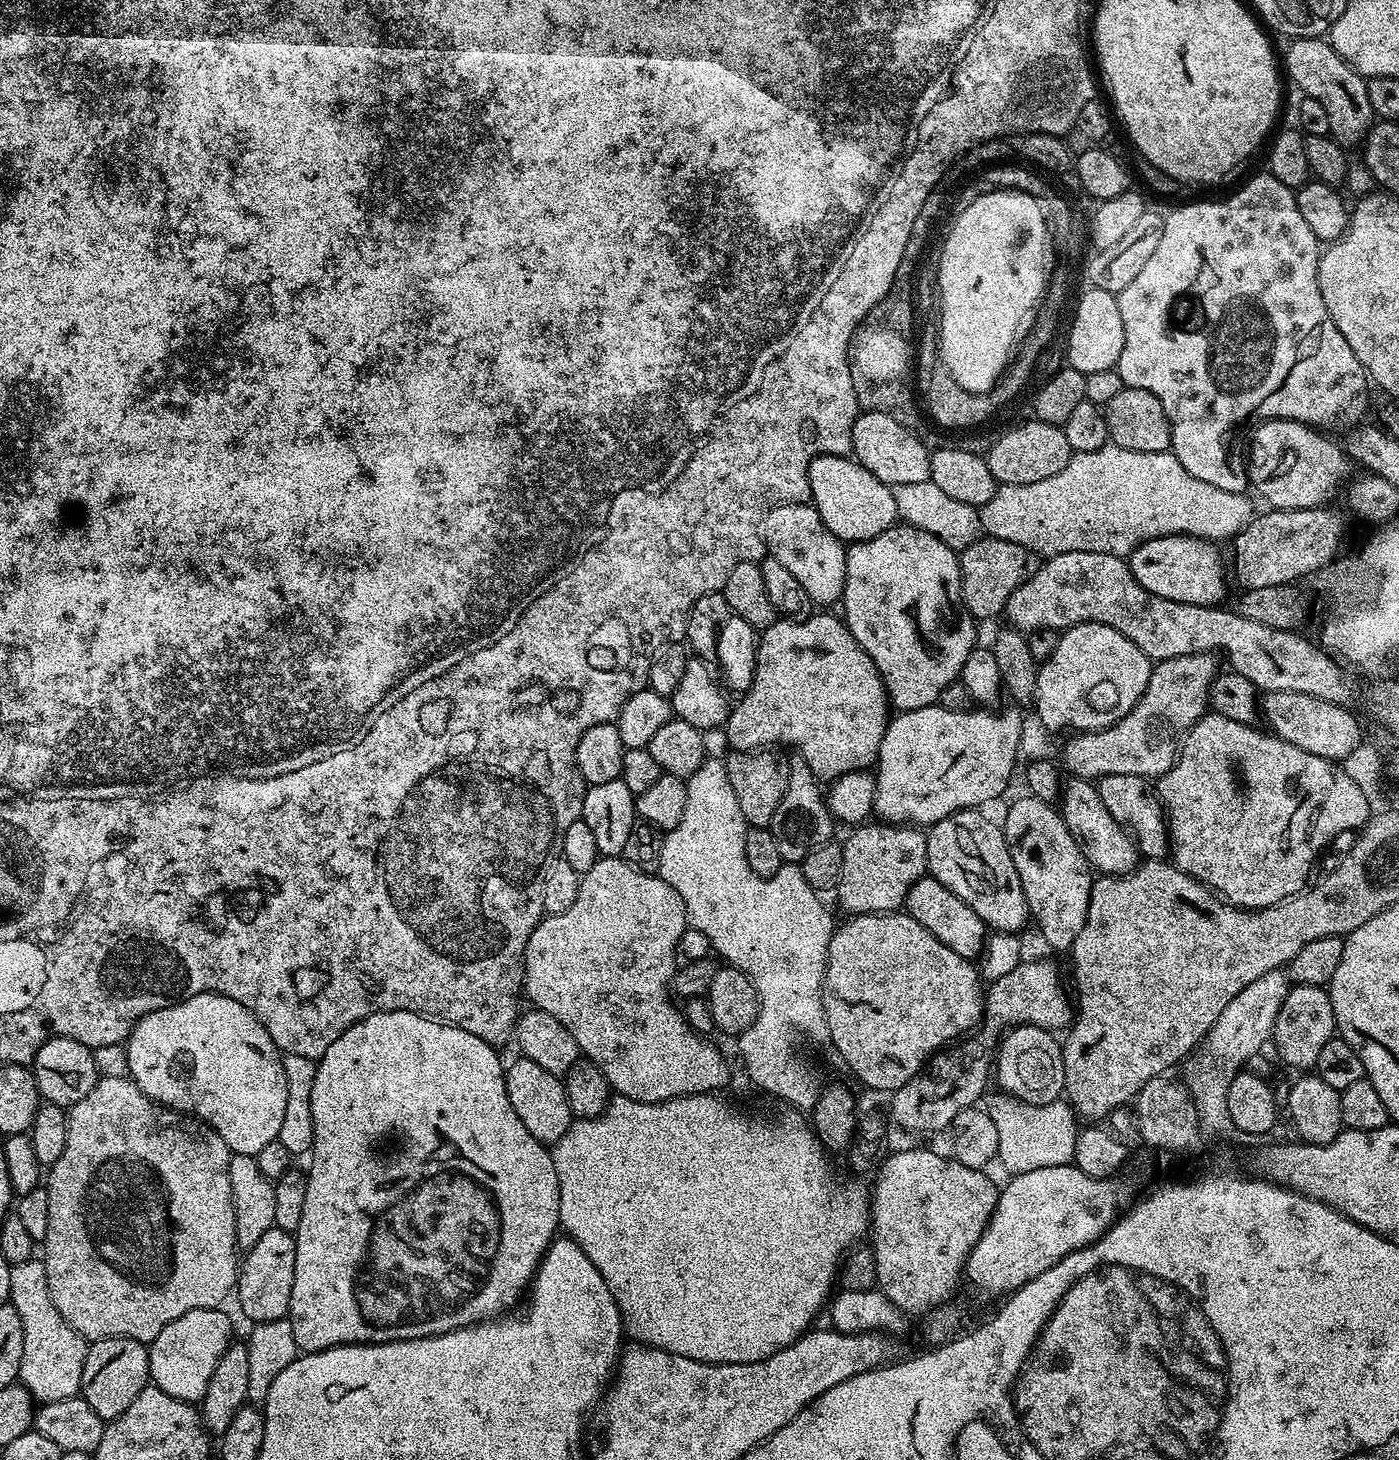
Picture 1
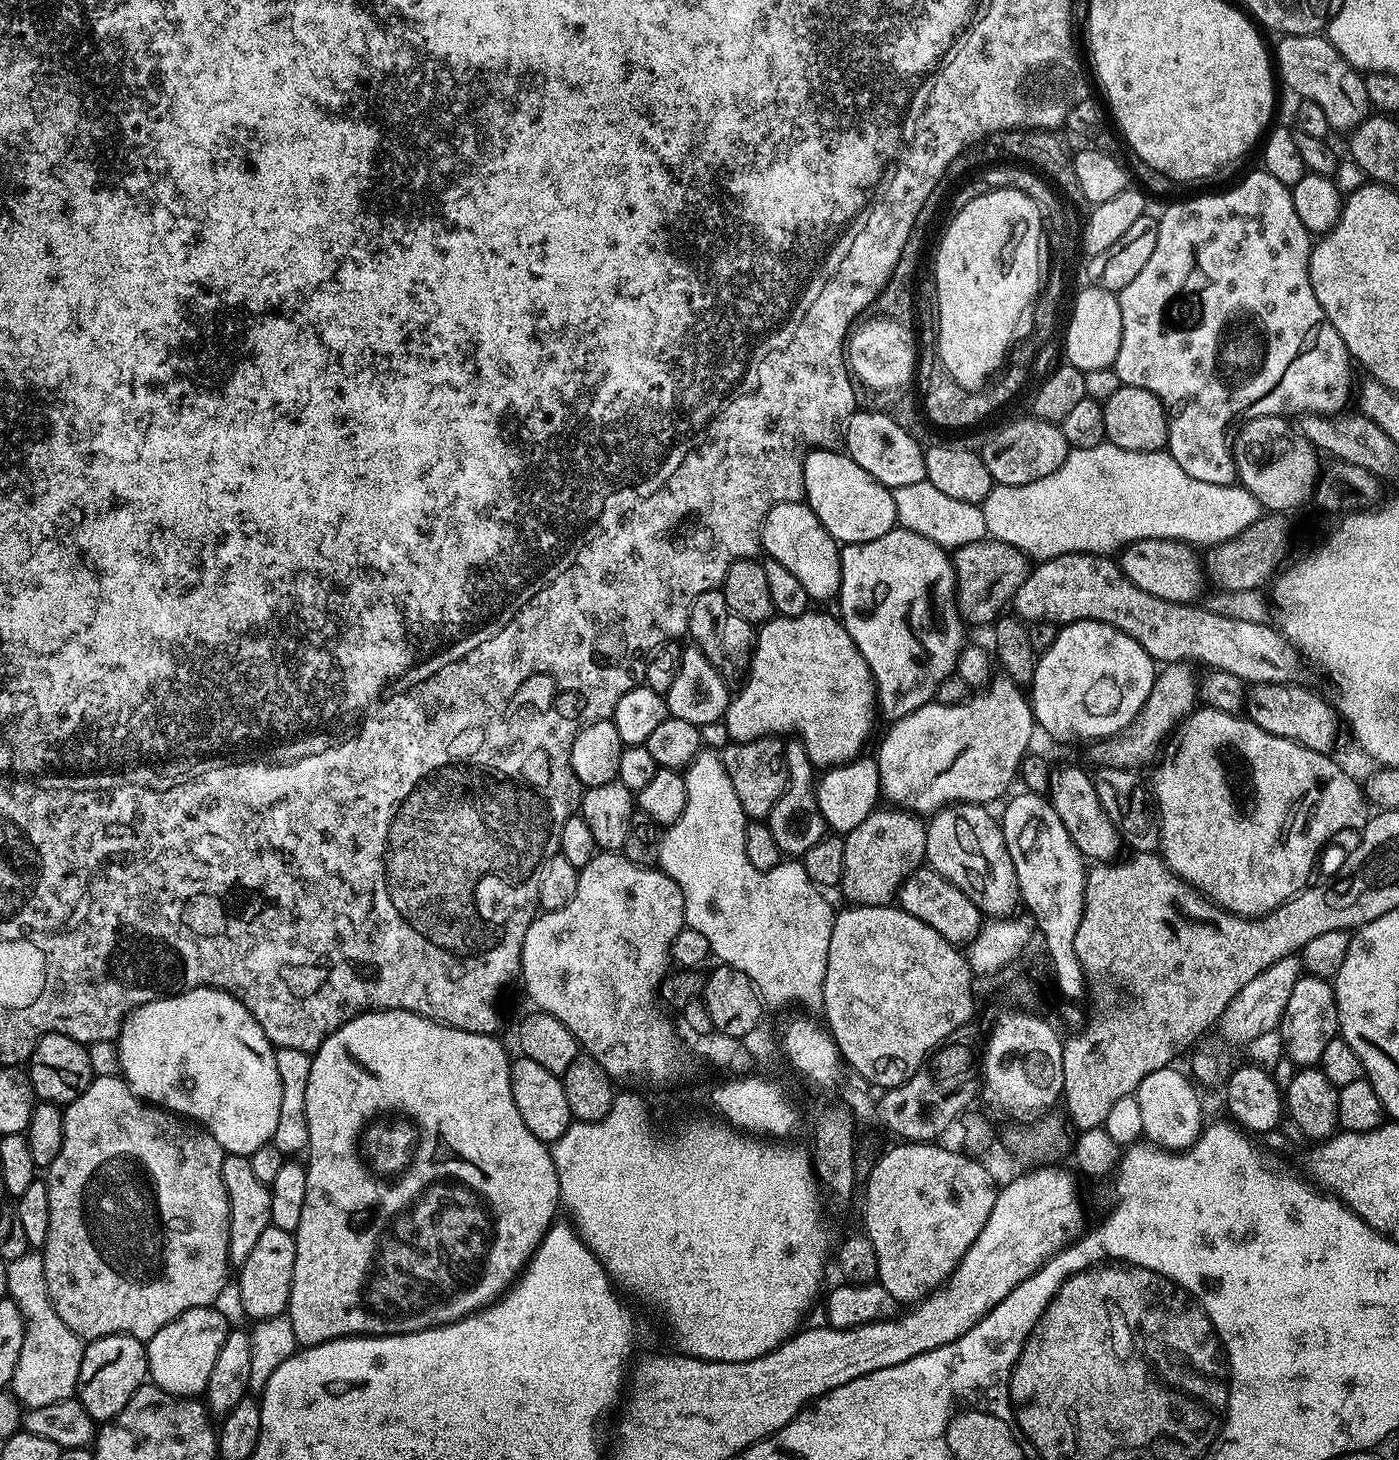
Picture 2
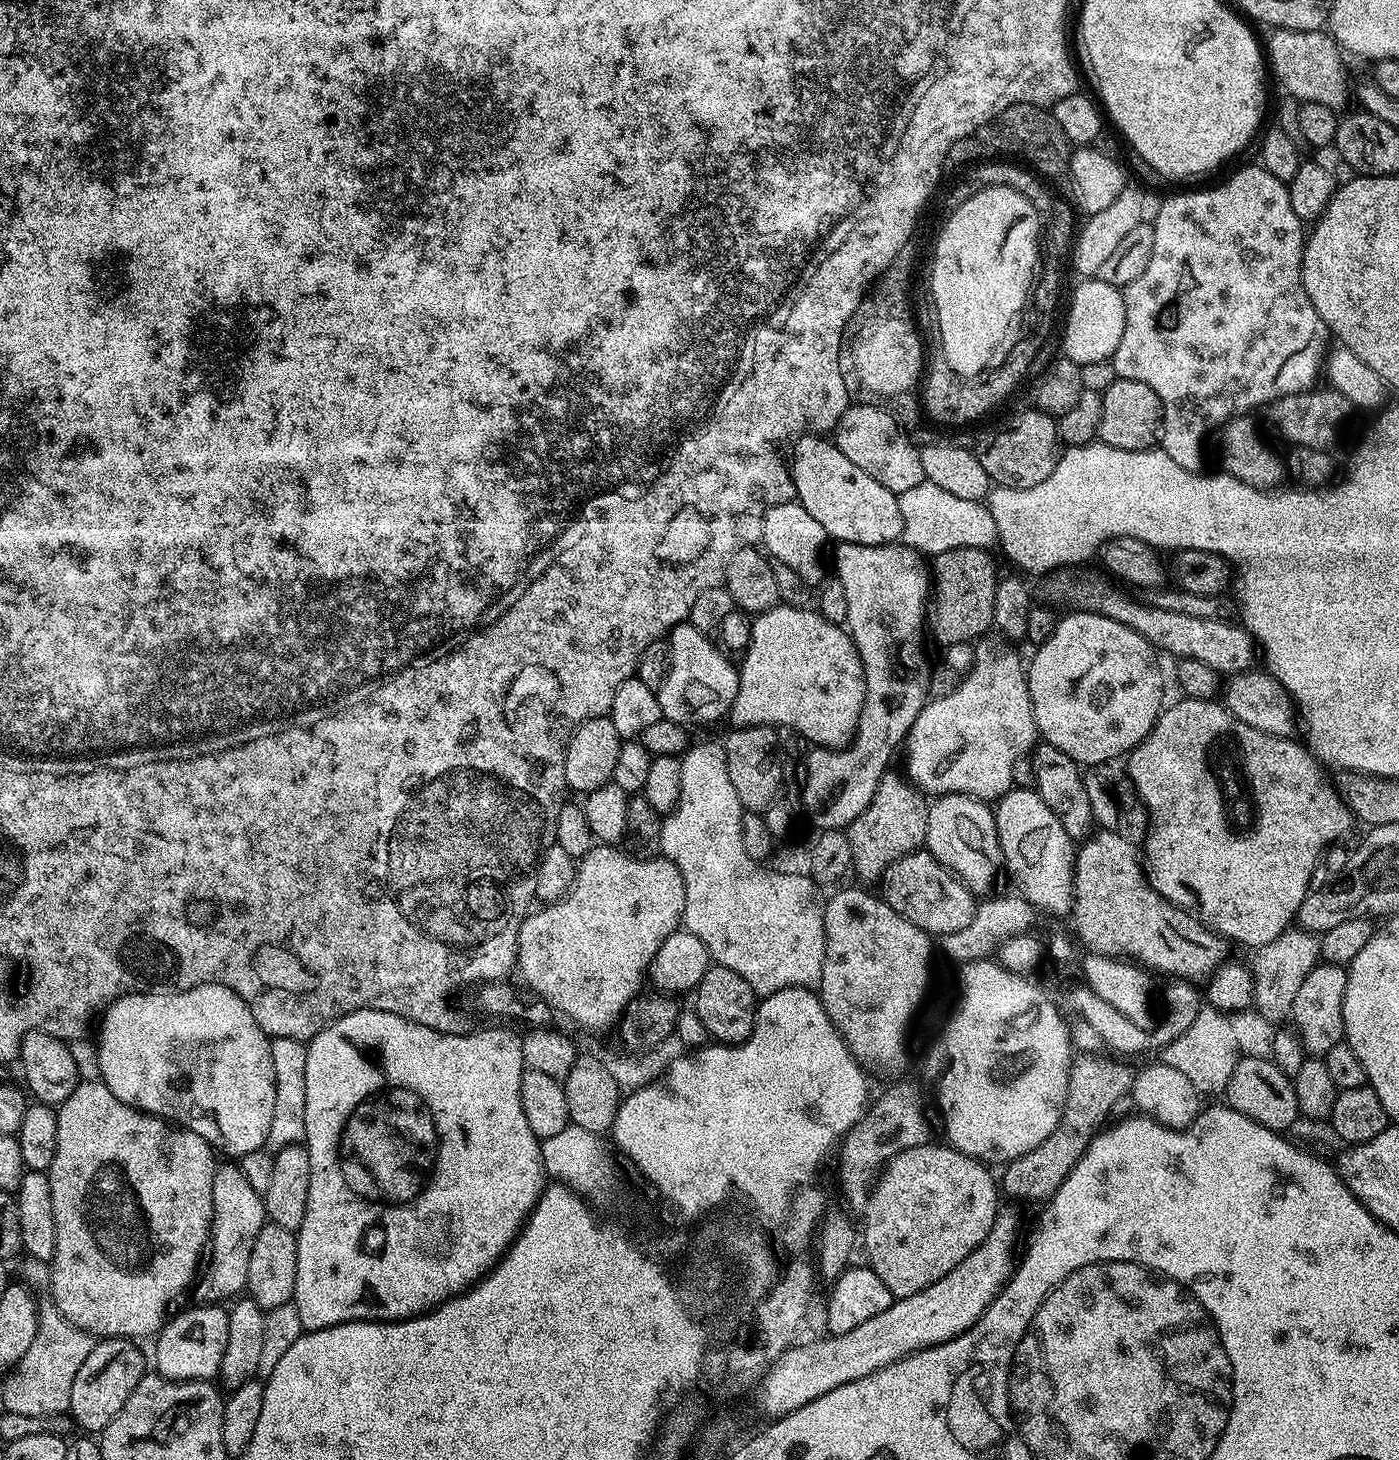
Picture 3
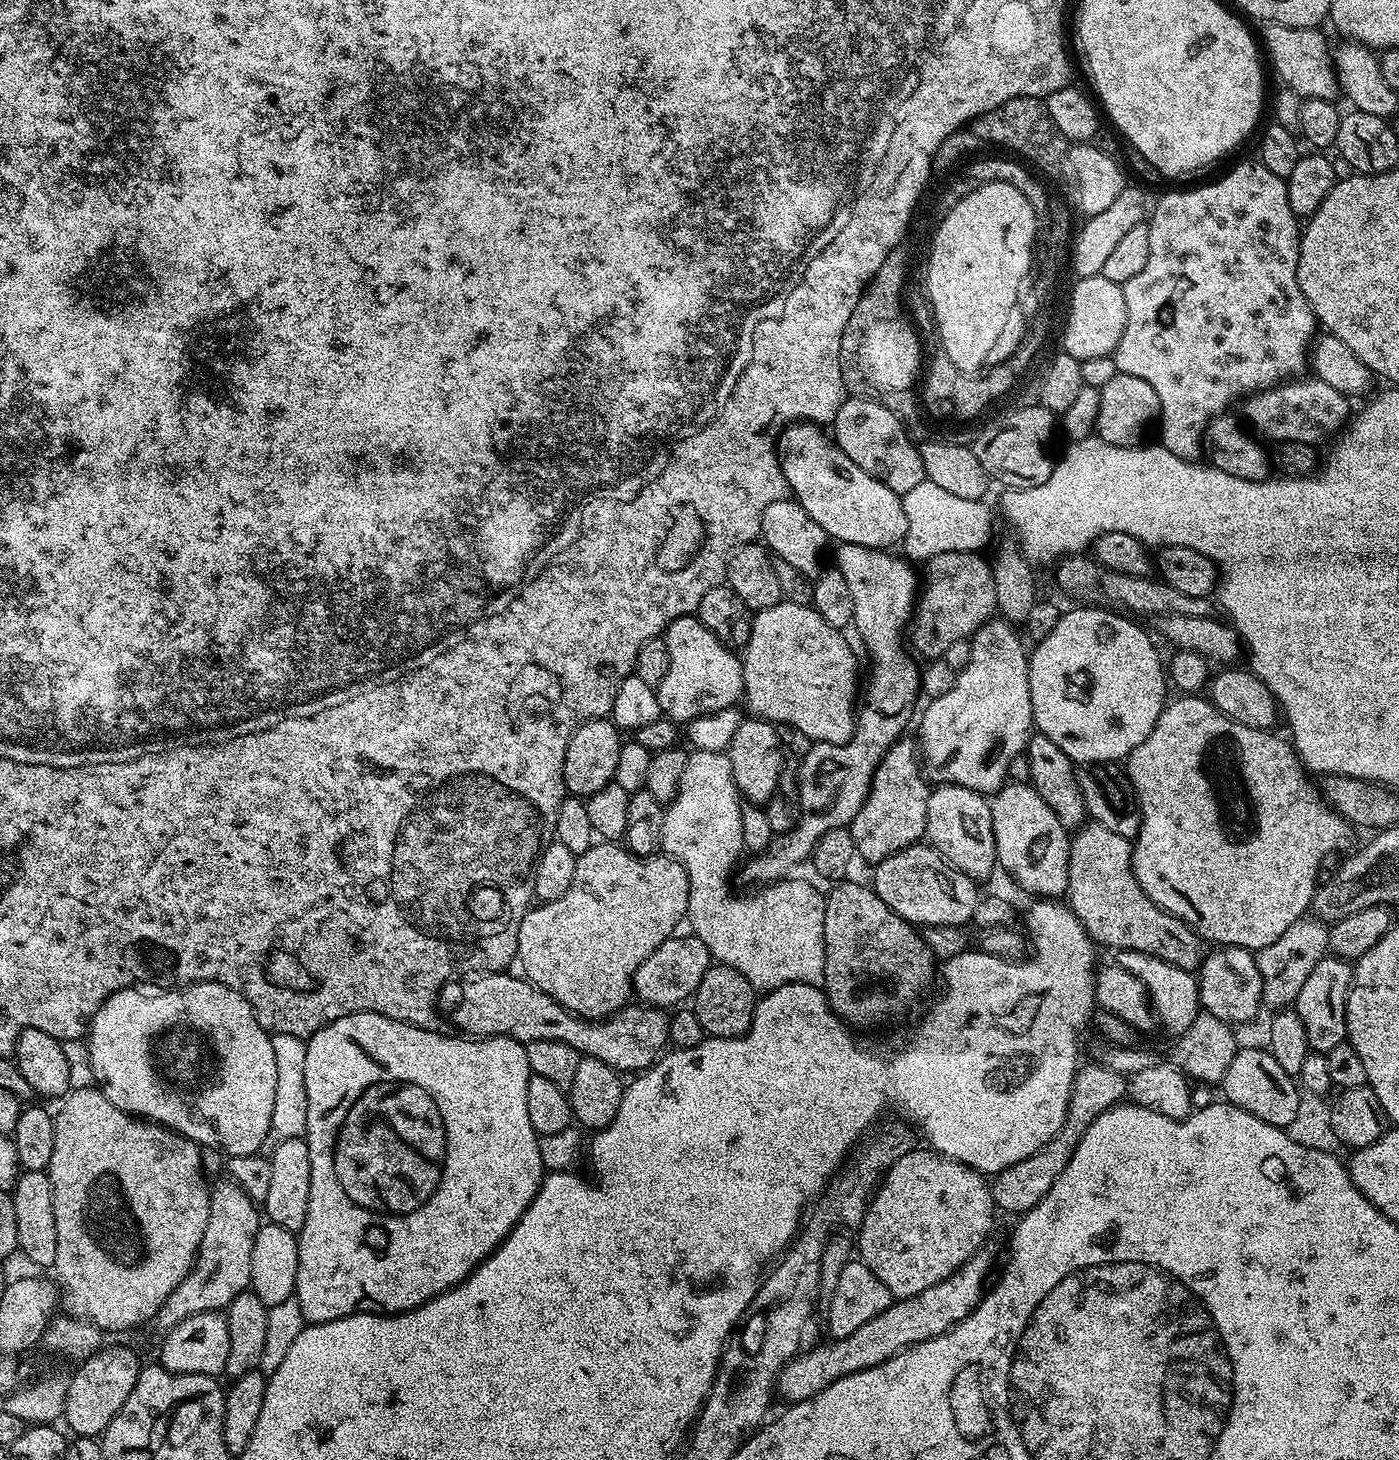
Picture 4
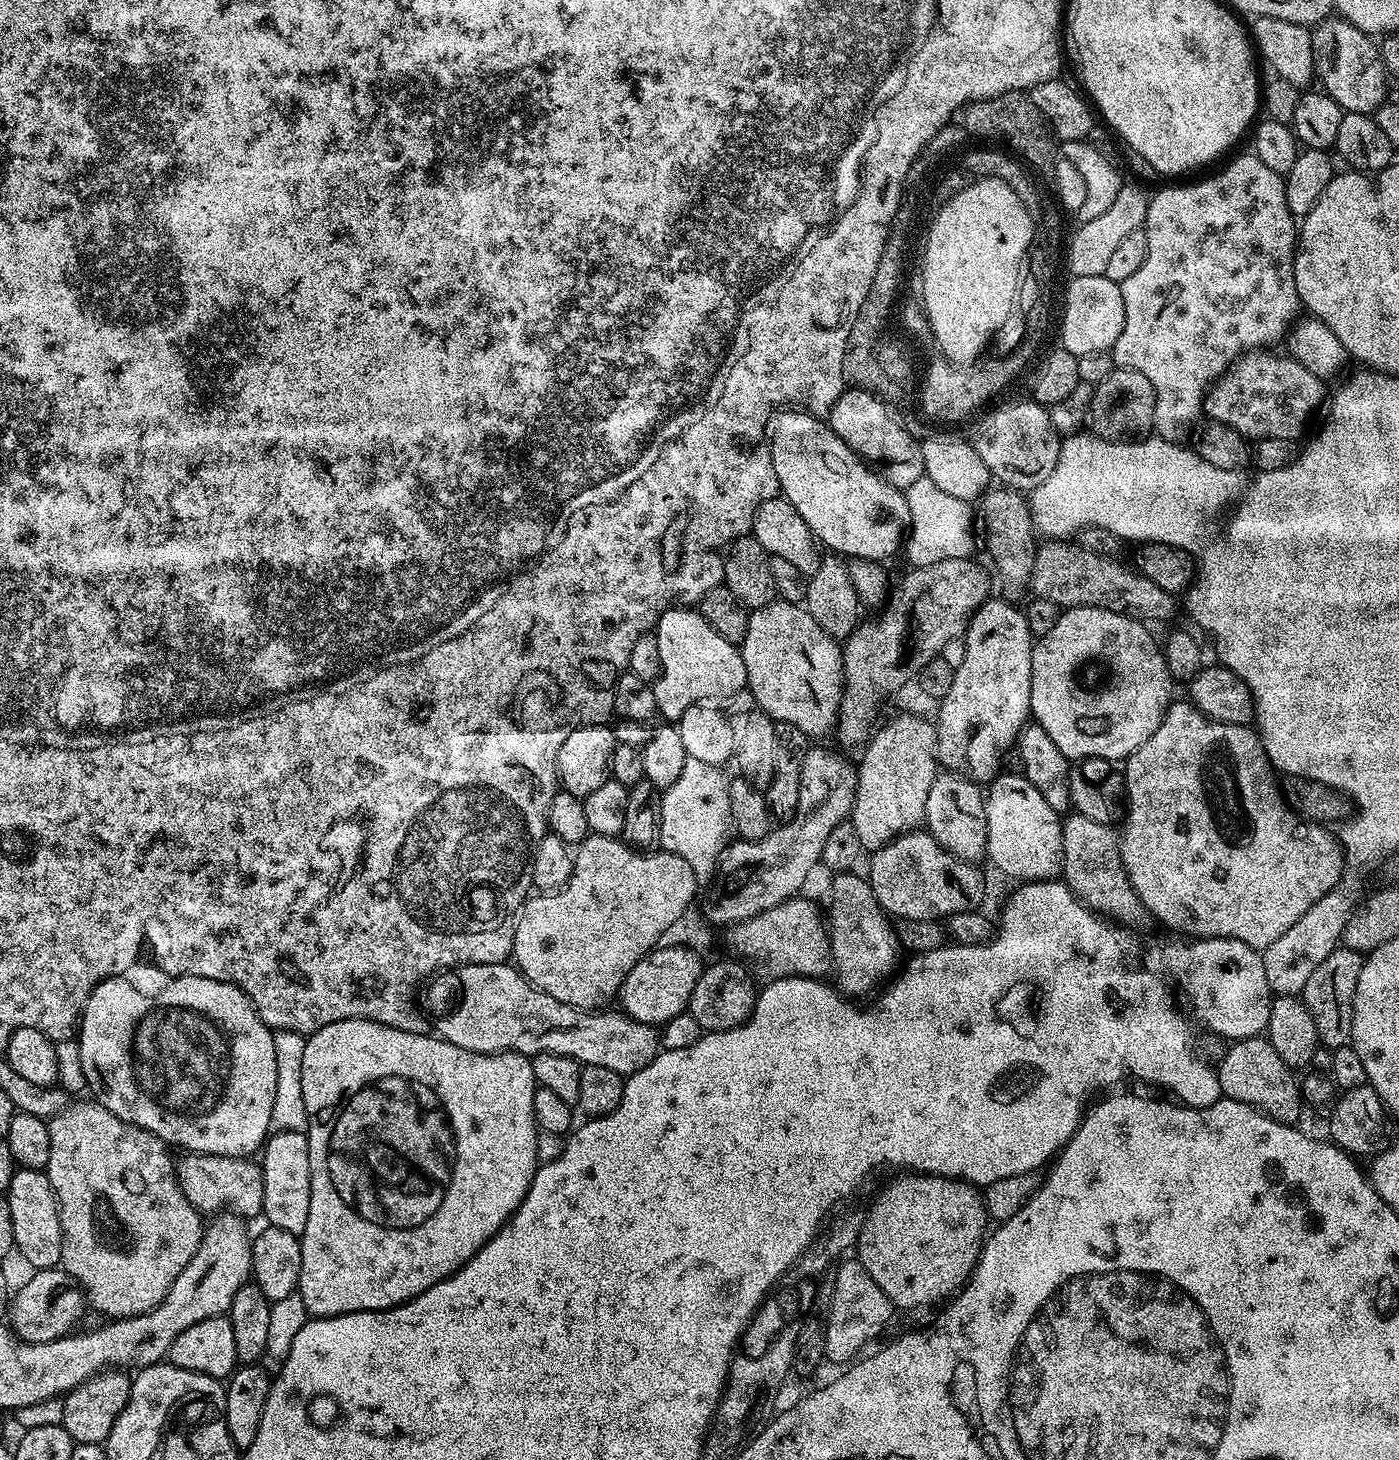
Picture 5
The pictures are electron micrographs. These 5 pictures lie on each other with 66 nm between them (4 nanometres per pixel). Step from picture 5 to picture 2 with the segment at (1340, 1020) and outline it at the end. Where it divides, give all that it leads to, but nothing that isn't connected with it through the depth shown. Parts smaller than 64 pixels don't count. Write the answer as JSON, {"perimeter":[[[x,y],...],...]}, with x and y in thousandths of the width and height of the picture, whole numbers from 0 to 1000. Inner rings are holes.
{"perimeter":[[[930,668],[925,678],[921,679],[921,686],[915,694],[914,706],[918,715],[917,723],[920,725],[924,726],[928,730],[943,729],[945,719],[948,719],[948,716],[956,712],[958,706],[956,689],[952,674],[946,668]]]}

